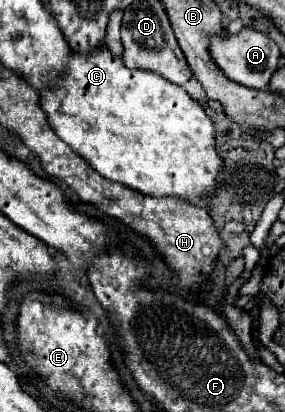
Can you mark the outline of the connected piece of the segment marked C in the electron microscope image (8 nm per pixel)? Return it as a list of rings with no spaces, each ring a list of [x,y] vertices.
[[[108,48],[106,52],[98,52],[98,56],[72,54],[70,68],[58,78],[54,90],[40,96],[40,104],[48,114],[54,132],[100,176],[154,198],[172,196],[192,202],[204,196],[216,196],[216,176],[222,172],[224,164],[216,152],[214,122],[200,102],[192,100],[184,88],[162,80],[162,76],[126,68],[120,58],[108,52]]]

